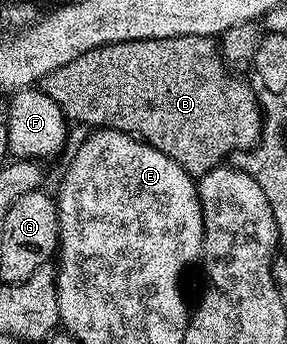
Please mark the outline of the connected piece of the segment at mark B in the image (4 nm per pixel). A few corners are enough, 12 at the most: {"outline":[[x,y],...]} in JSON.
{"outline":[[210,36],[86,50],[46,74],[69,121],[193,178],[260,142]]}

